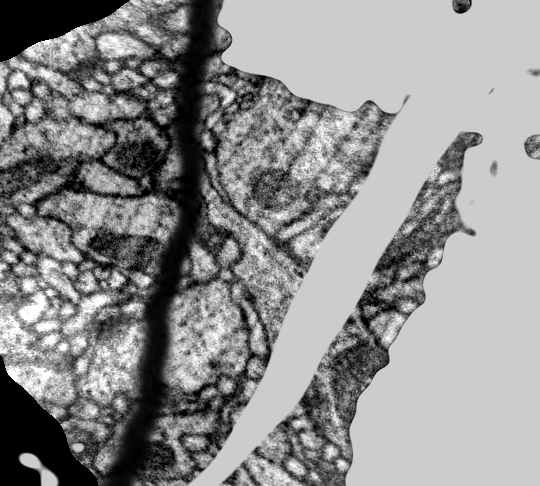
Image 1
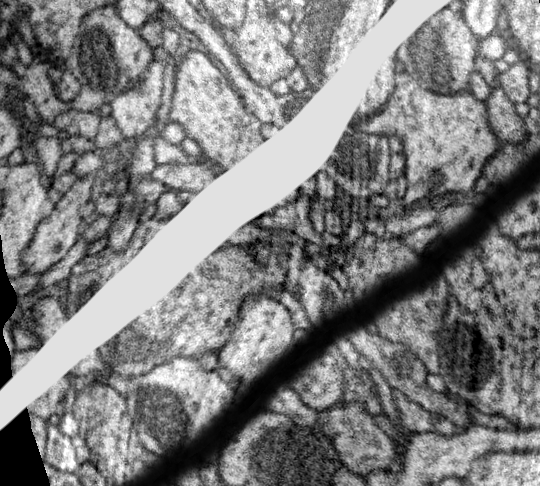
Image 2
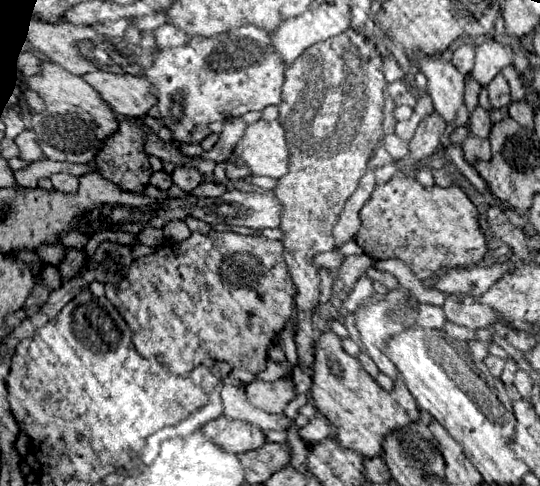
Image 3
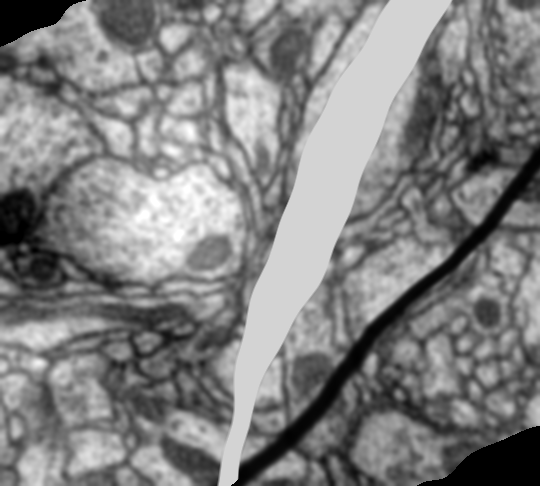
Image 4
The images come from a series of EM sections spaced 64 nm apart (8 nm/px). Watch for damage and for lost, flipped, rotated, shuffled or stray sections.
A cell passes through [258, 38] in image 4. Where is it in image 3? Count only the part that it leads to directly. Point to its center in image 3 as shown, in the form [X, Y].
[411, 454]

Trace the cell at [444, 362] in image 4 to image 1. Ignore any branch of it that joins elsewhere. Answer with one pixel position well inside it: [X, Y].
[278, 484]

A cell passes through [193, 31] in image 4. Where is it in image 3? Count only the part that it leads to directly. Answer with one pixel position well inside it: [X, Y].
[285, 485]

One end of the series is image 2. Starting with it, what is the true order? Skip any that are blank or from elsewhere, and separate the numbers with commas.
2, 3, 1, 4

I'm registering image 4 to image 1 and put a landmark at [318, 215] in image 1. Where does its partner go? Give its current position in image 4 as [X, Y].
[193, 290]

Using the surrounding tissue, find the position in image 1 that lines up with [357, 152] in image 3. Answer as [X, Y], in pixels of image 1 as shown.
[318, 384]

